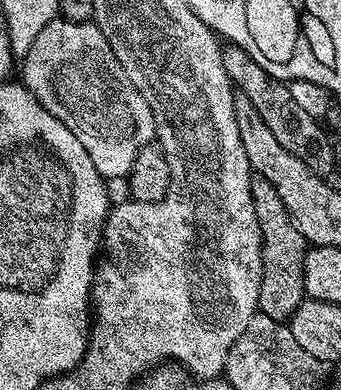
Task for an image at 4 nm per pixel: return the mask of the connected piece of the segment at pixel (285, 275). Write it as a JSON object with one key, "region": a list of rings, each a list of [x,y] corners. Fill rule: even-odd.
{"region":[[[258,175],[251,178],[253,211],[263,240],[263,274],[259,287],[258,312],[269,315],[274,321],[286,322],[295,313],[295,308],[305,300],[303,292],[303,264],[309,242],[301,235],[295,220],[289,215],[281,195],[269,183],[269,179]]]}

